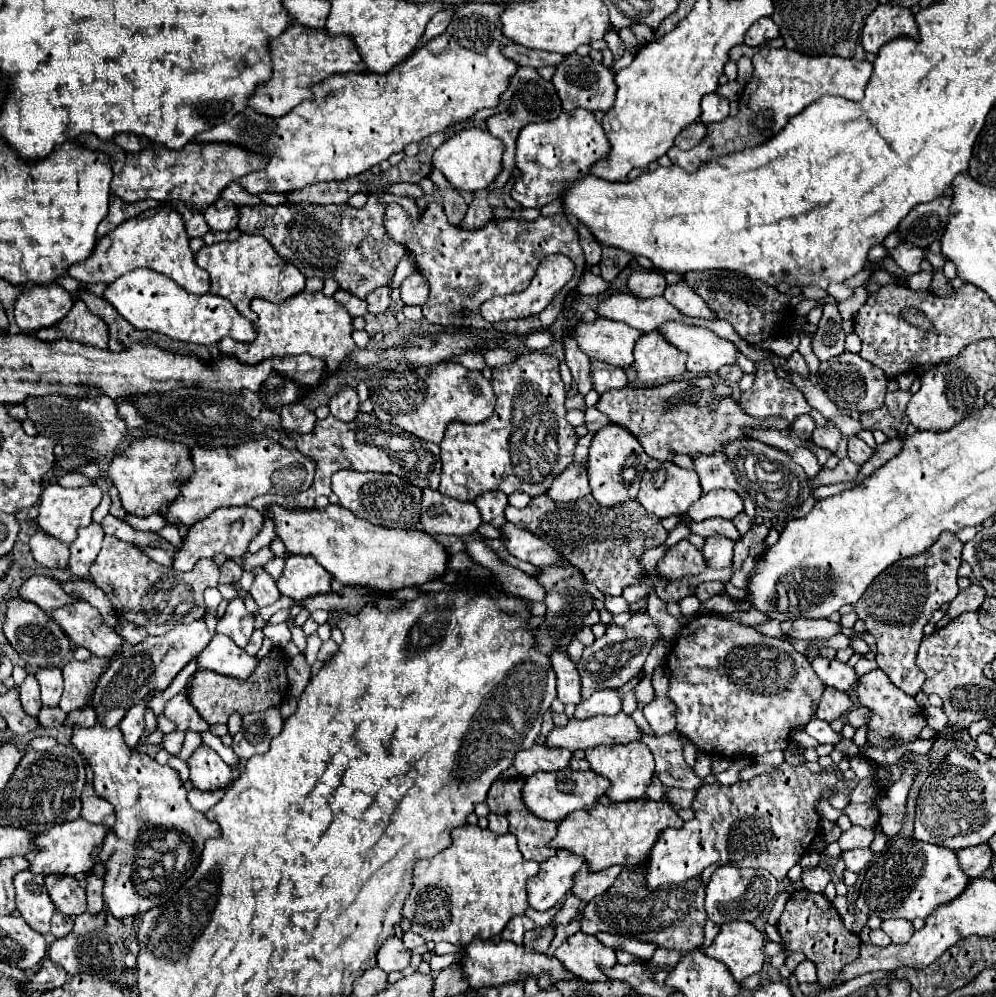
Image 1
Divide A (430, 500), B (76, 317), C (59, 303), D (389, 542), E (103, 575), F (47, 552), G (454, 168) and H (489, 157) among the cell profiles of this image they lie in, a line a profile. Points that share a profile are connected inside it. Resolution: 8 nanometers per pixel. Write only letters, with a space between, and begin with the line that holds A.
A
B
C
D
E
F
G H

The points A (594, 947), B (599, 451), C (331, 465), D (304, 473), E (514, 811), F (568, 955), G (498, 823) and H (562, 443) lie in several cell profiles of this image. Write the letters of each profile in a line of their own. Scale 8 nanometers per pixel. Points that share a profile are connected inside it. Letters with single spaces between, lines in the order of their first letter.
A F
B
C
D
E
G
H

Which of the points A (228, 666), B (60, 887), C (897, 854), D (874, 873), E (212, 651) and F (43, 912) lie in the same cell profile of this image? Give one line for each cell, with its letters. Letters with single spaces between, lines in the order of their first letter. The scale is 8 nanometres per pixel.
A E
B
C D
F

